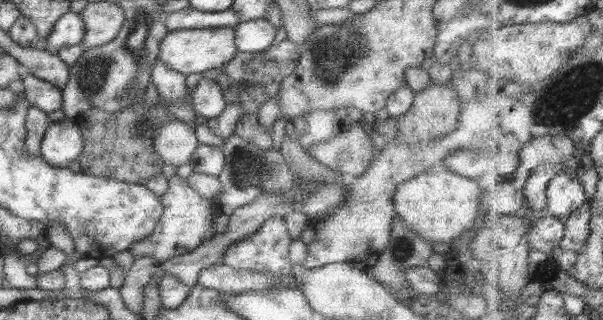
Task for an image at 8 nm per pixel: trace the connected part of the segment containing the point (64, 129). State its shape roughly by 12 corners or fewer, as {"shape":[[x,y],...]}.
{"shape":[[74,119],[50,123],[38,156],[68,168],[83,137]]}

